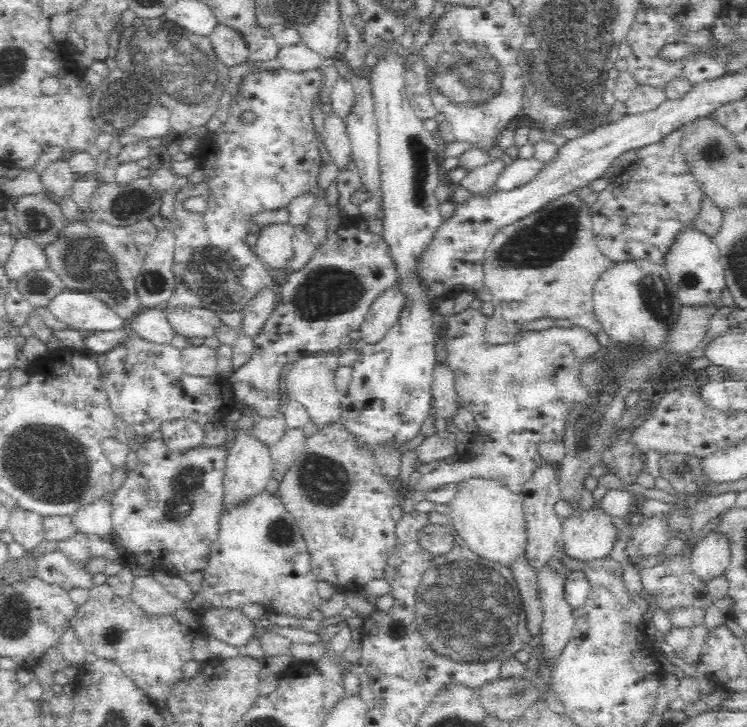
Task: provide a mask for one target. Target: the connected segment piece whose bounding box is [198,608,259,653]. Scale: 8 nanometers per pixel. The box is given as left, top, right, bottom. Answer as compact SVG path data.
M220 608L208 610L198 615L202 627L218 640L244 653L248 641L259 636L256 624L249 620L240 609Z

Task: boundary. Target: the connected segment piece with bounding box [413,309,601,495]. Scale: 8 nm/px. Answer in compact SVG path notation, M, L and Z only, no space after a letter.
M465 309L460 314L449 317L446 321L448 327L445 342L446 362L455 374L455 391L459 400L474 415L476 430L471 433L469 439L470 448L457 462L453 464L442 462L434 470L413 481L414 492L418 494L426 495L443 486L454 485L474 476L495 478L508 490L519 493L523 484L542 462L536 444L540 441L562 441L566 410L573 402L588 401L589 394L586 388L578 383L578 372L579 367L586 363L589 357L593 357L601 346L596 339L596 332L576 325L569 328L554 325L540 331L520 330L512 342L491 345L482 338L482 334L478 334L478 322L474 322L476 314L480 314L478 309Z

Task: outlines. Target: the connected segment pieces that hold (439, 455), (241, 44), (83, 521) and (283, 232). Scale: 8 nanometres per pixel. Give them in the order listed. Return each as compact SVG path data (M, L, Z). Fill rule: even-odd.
M447 430L428 436L414 449L414 458L418 464L440 461L456 453L456 435Z
M218 22L209 37L218 58L226 66L238 66L249 60L251 52L248 41L237 28Z
M106 494L100 496L88 504L78 507L71 514L71 521L74 523L78 533L98 534L110 536L111 526L111 499Z
M290 223L264 224L251 250L267 269L282 269L293 256L295 227Z

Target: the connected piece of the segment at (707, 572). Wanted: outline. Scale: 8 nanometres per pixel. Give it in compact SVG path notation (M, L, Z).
M710 533L699 541L688 556L690 573L704 585L723 575L730 560L730 549L726 539Z

